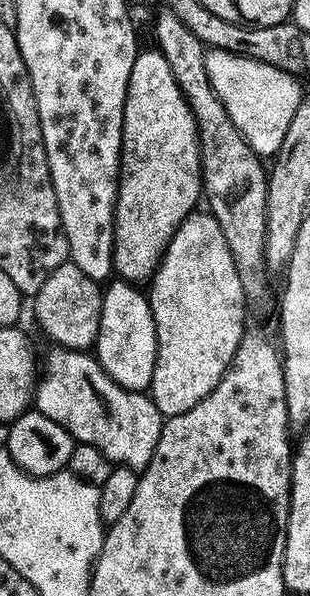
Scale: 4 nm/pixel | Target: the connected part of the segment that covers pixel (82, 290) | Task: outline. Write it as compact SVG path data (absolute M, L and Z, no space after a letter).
M67 261L52 272L32 299L34 315L47 337L54 342L51 344L67 351L86 351L97 344L102 292L103 288L80 273L75 263Z

